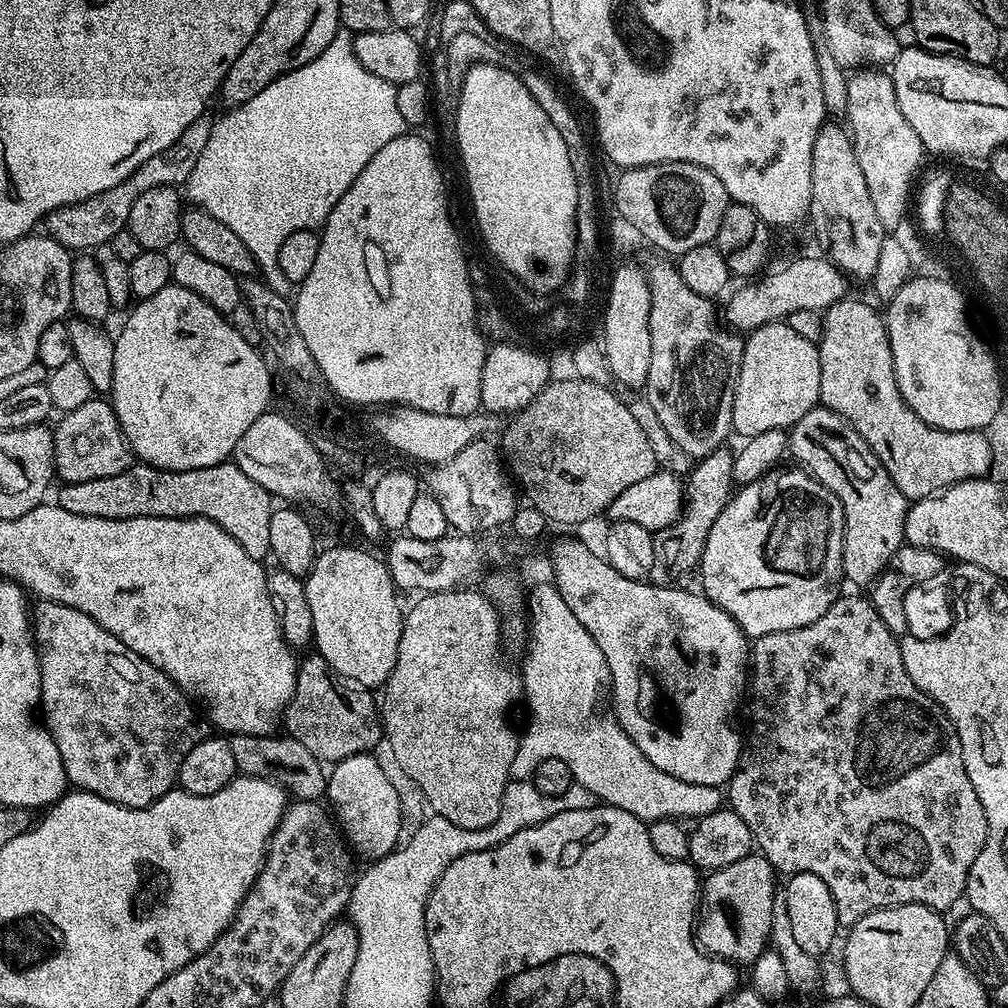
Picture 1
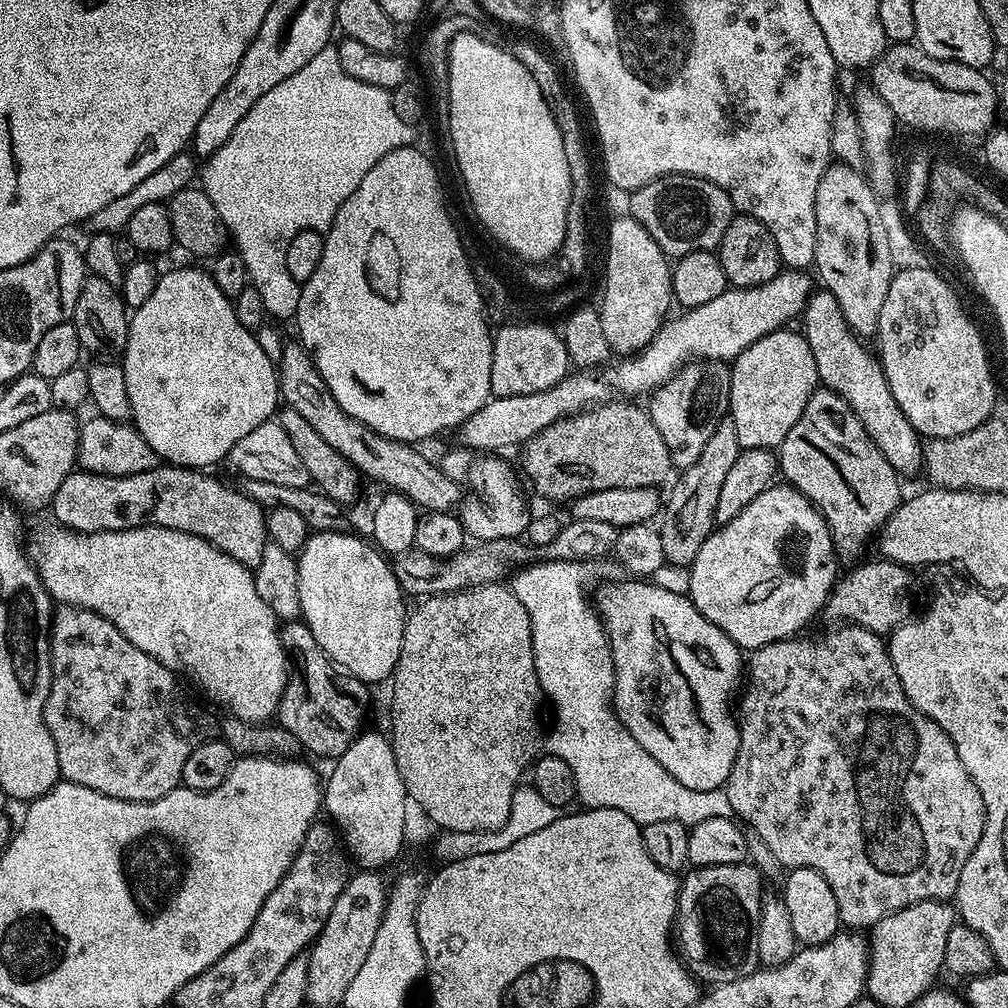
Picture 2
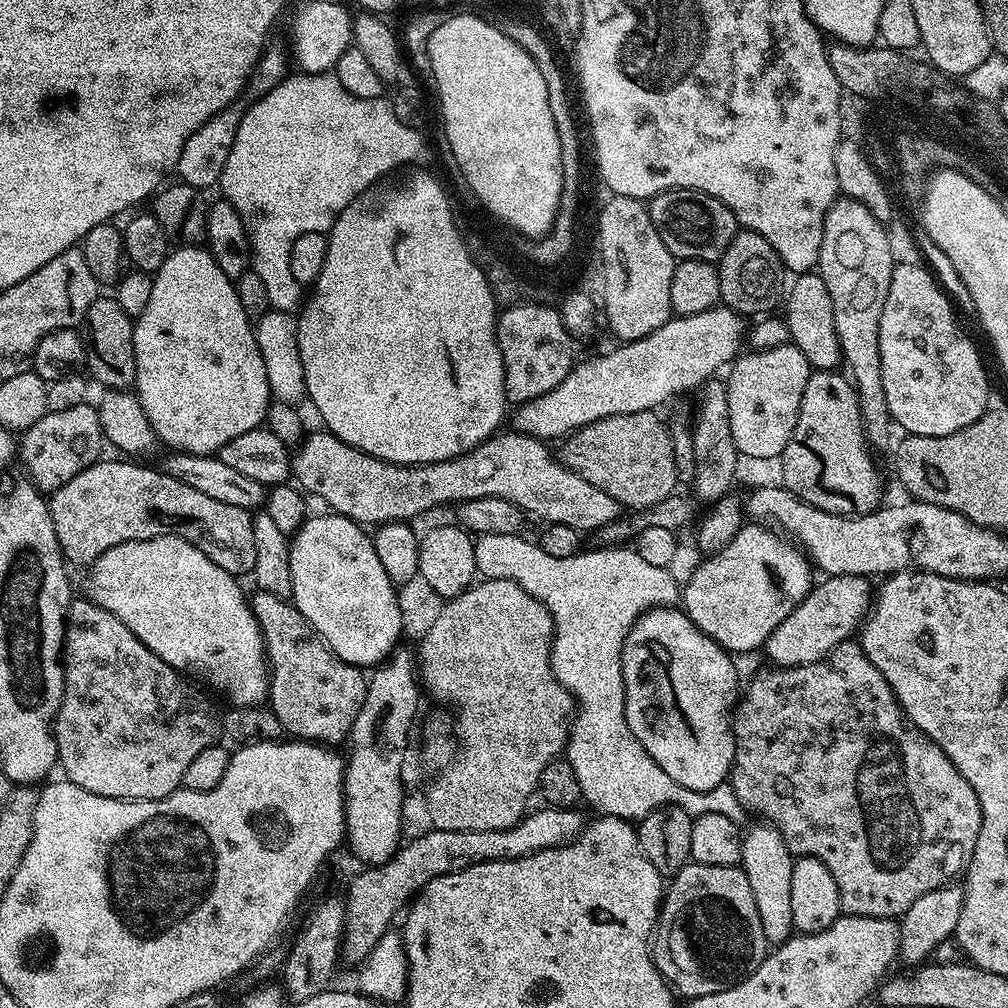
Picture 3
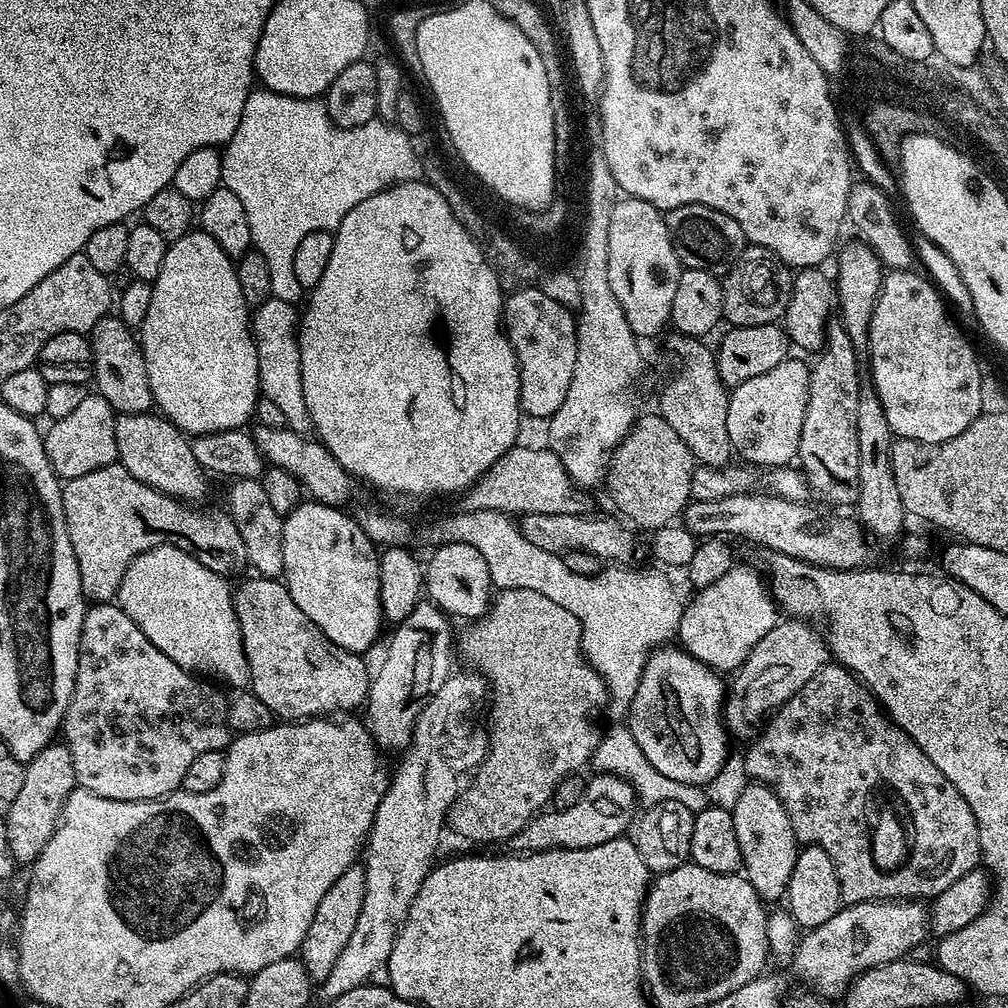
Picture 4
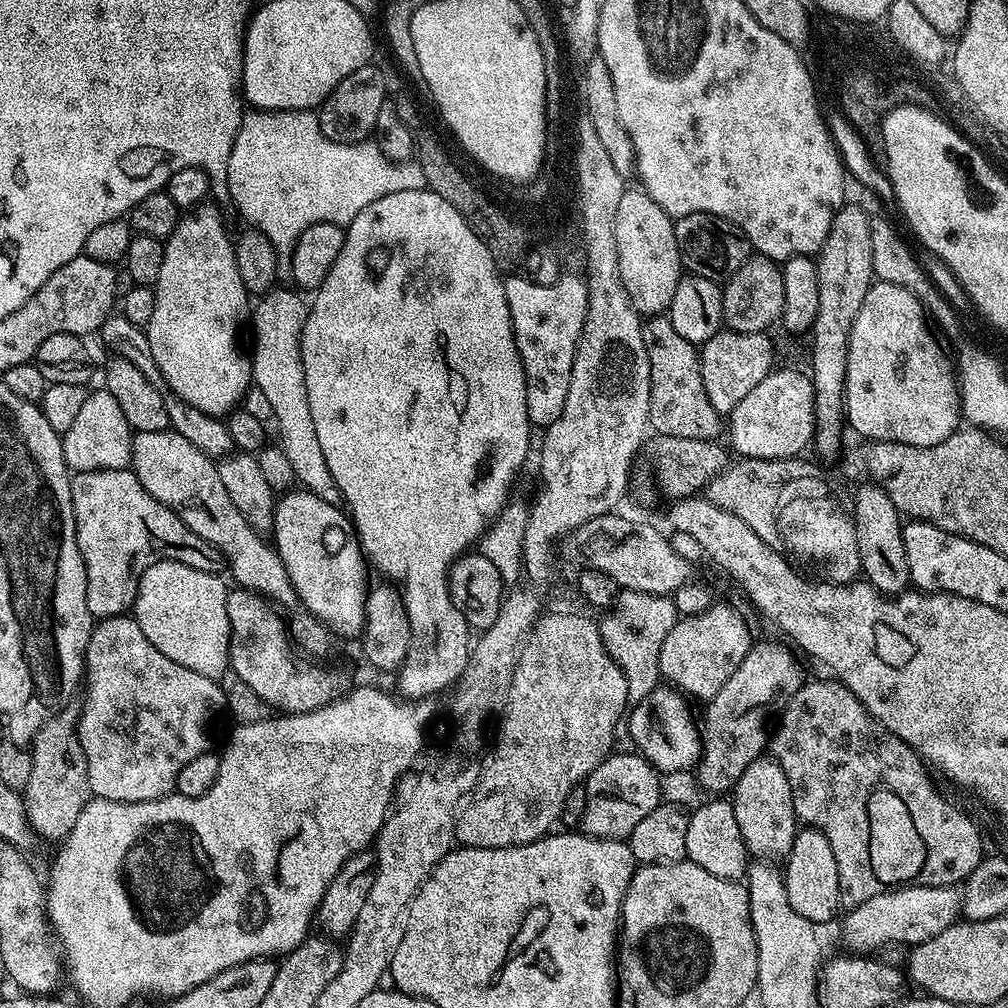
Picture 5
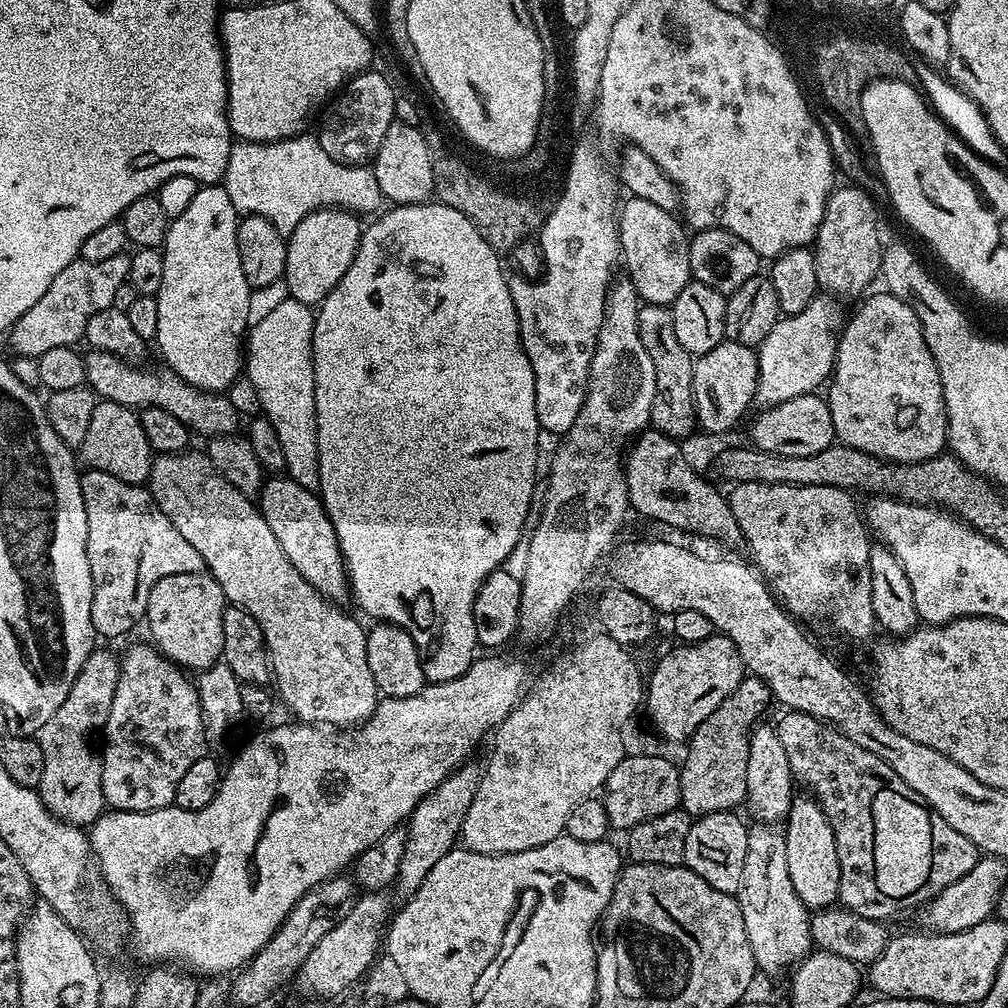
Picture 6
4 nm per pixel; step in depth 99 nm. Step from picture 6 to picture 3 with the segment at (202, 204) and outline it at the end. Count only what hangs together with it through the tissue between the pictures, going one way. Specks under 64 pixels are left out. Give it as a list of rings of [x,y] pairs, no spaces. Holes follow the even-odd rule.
[[[173,247],[169,251],[160,269],[152,276],[150,302],[147,304],[146,310],[142,310],[142,314],[135,317],[132,326],[134,350],[136,351],[136,383],[134,391],[142,402],[142,410],[146,410],[146,418],[150,418],[150,426],[154,426],[157,441],[161,445],[169,444],[167,446],[169,449],[178,452],[210,456],[219,453],[220,448],[226,446],[226,442],[234,442],[234,438],[238,438],[238,434],[246,434],[264,424],[264,416],[268,413],[270,403],[268,379],[266,378],[266,366],[262,363],[262,354],[258,350],[253,321],[246,314],[246,310],[242,310],[242,302],[238,302],[234,281],[226,274],[222,274],[222,266],[218,266],[218,262],[212,257],[207,247],[179,247]]]

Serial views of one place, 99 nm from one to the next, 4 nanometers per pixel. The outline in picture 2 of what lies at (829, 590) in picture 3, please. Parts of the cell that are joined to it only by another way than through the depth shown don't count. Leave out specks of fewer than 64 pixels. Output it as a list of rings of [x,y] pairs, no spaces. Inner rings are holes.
[[[875,559],[869,564],[857,563],[845,576],[843,573],[837,579],[822,613],[823,619],[829,620],[829,625],[856,624],[887,637],[898,625],[905,623],[904,599],[907,598],[908,587],[912,584],[912,576],[908,573],[911,571],[905,565],[896,564],[892,560]]]

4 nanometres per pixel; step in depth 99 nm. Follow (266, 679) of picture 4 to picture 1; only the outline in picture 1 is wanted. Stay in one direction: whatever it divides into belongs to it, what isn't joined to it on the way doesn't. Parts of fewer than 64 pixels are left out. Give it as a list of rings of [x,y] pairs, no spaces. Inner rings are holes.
[[[319,654],[311,655],[301,659],[296,669],[296,692],[282,717],[283,727],[288,727],[287,735],[302,742],[321,762],[345,760],[359,752],[371,753],[372,747],[382,740],[380,710],[373,693],[337,676]]]

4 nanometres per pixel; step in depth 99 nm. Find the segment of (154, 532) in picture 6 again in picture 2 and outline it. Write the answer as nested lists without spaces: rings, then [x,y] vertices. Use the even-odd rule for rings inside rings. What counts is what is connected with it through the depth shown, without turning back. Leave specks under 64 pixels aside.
[[[161,466],[129,476],[103,476],[73,470],[58,486],[50,505],[57,525],[76,532],[117,532],[153,524],[155,528],[182,530],[201,536],[234,562],[254,570],[262,562],[262,550],[270,543],[265,509],[239,487],[223,484],[195,468]]]

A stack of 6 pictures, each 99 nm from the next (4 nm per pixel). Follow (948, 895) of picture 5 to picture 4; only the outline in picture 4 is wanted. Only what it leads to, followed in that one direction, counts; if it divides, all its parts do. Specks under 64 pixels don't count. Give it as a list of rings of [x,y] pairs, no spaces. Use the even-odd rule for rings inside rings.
[[[923,903],[849,904],[841,907],[830,922],[822,922],[822,926],[803,933],[794,949],[796,972],[809,980],[821,997],[840,998],[860,973],[904,958],[911,947],[926,940],[929,932],[930,912]]]

